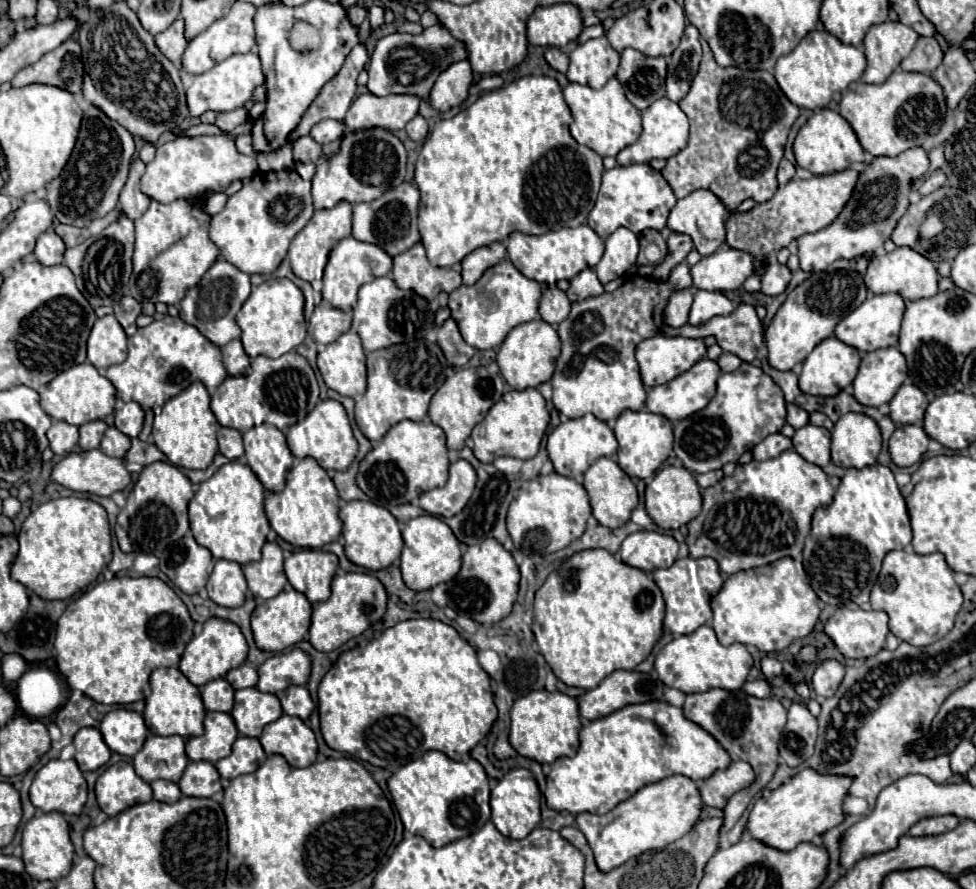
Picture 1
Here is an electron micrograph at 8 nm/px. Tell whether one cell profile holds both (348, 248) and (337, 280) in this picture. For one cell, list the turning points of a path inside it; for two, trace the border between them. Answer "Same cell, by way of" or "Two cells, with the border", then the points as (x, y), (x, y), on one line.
Same cell, by way of (338, 265)

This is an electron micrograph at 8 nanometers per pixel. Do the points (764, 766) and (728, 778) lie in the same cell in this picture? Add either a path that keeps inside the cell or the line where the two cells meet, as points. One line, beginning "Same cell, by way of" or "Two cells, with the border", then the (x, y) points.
Two cells, with the border (724, 810), (729, 799), (735, 793), (742, 791), (755, 780), (754, 769), (749, 763), (741, 760), (732, 760)

